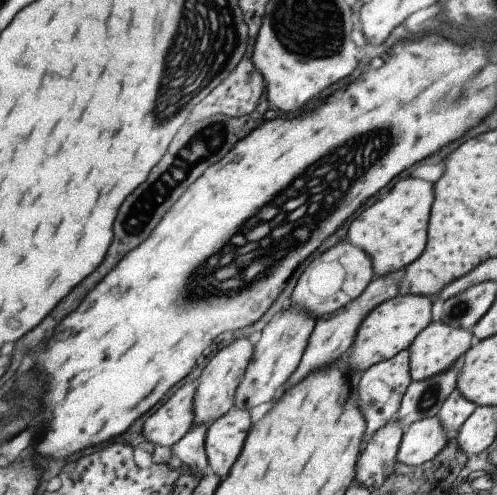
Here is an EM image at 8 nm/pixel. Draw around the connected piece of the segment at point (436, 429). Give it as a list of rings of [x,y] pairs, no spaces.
[[[437,416],[410,424],[400,438],[396,460],[410,467],[429,462],[446,445],[445,433]]]

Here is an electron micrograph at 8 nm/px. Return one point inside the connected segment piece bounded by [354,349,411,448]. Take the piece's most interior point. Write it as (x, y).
(378, 390)

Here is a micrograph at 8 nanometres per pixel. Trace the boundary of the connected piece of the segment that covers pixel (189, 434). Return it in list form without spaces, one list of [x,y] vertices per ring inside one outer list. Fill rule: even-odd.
[[[209,424],[192,425],[191,428],[172,445],[172,461],[176,466],[183,465],[192,475],[201,478],[209,471],[206,454],[204,453],[204,438]]]

